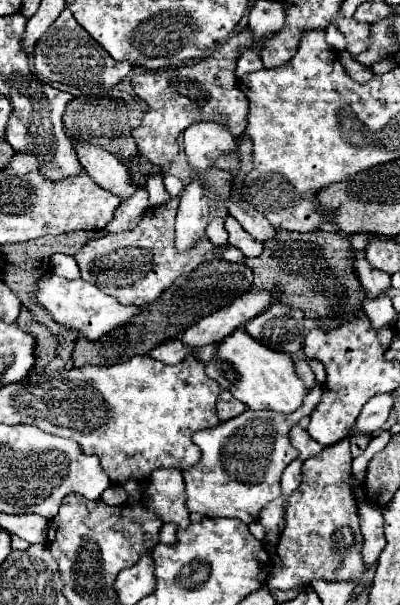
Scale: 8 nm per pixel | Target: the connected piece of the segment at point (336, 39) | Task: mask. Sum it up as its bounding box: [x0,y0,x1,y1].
[326,26,346,50]

